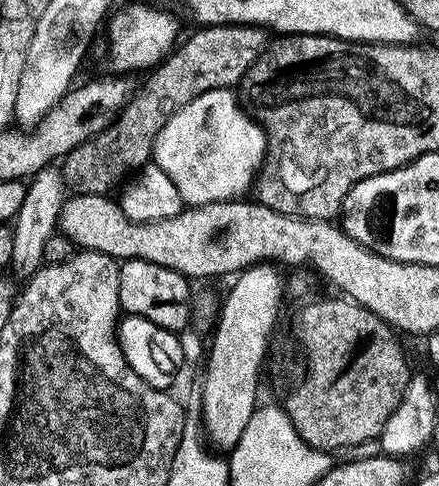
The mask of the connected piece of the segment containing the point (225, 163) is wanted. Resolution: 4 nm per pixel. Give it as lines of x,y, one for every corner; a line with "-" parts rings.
232,90
206,92
206,96
198,96
194,104
182,108
156,141
154,162
162,172
177,185
178,192
185,207
218,204
219,202
234,202
241,197
244,189
255,183
260,171
264,169
268,157
268,136
265,129
242,105
241,99

